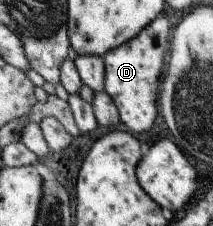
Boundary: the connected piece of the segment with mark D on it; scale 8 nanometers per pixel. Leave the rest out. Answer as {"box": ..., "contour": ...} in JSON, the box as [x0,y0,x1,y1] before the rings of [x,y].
{"box":[102,16,171,133],"contour":[[[157,16],[135,37],[102,55],[104,92],[115,104],[120,122],[129,129],[129,132],[145,133],[153,127],[153,121],[159,117],[156,105],[158,83],[161,81],[163,53],[168,50],[171,34],[169,21],[165,17]]]}

